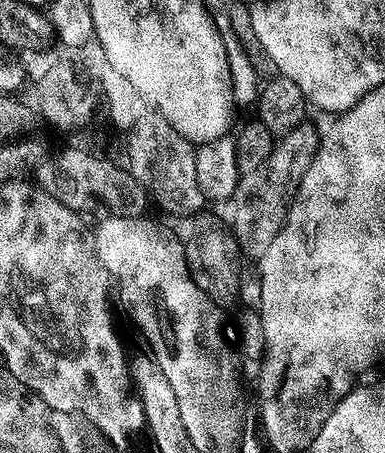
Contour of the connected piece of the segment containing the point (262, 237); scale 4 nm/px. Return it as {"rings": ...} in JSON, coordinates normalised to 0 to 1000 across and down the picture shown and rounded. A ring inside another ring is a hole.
{"rings":[[[782,267],[769,280],[758,280],[758,289],[730,296],[714,309],[696,351],[688,351],[665,377],[618,393],[618,411],[603,437],[603,503],[621,552],[631,561],[644,558],[657,572],[675,572],[686,554],[696,554],[706,528],[717,528],[727,501],[743,490],[743,468],[753,461],[753,446],[774,417],[779,395],[790,377],[810,369],[810,351],[821,342],[831,309],[831,285],[823,285],[810,267]]]}

